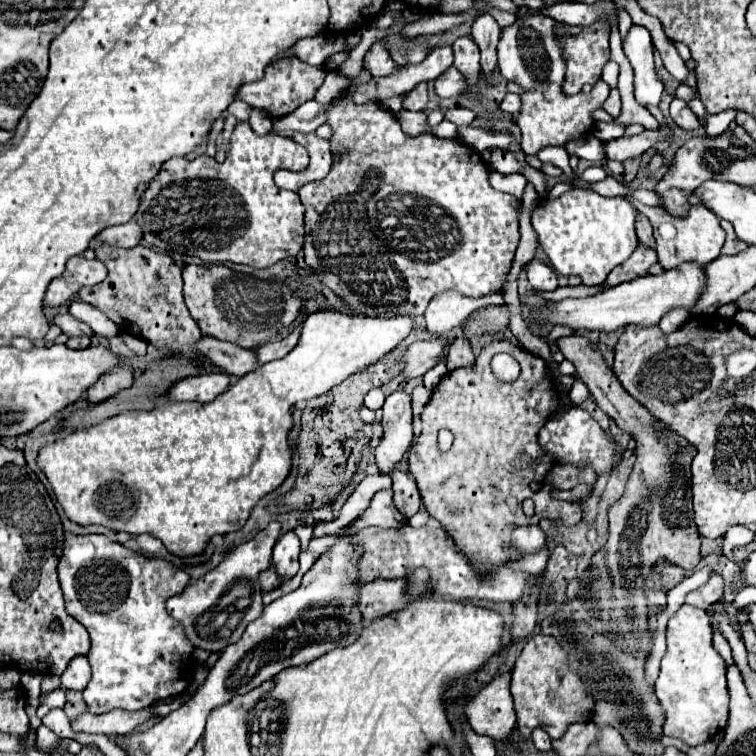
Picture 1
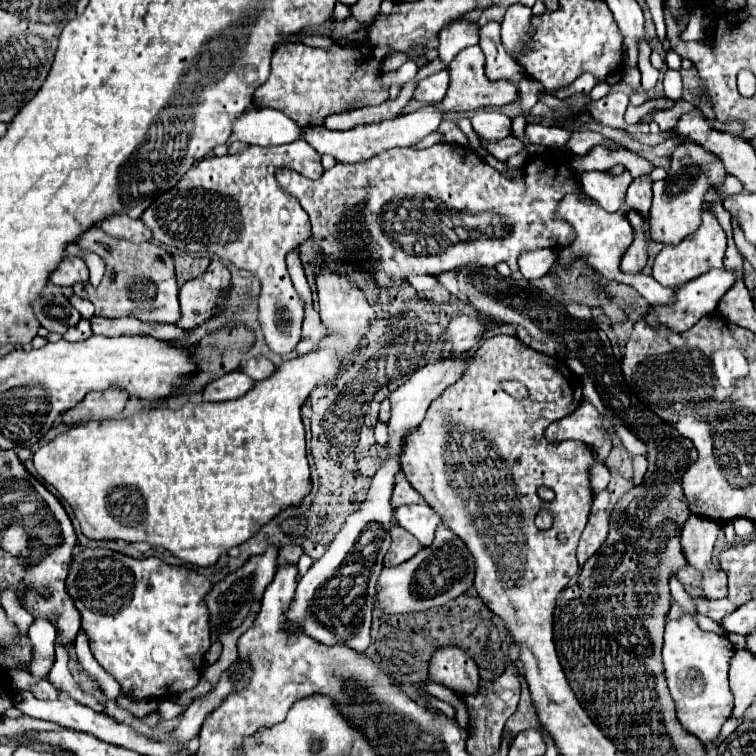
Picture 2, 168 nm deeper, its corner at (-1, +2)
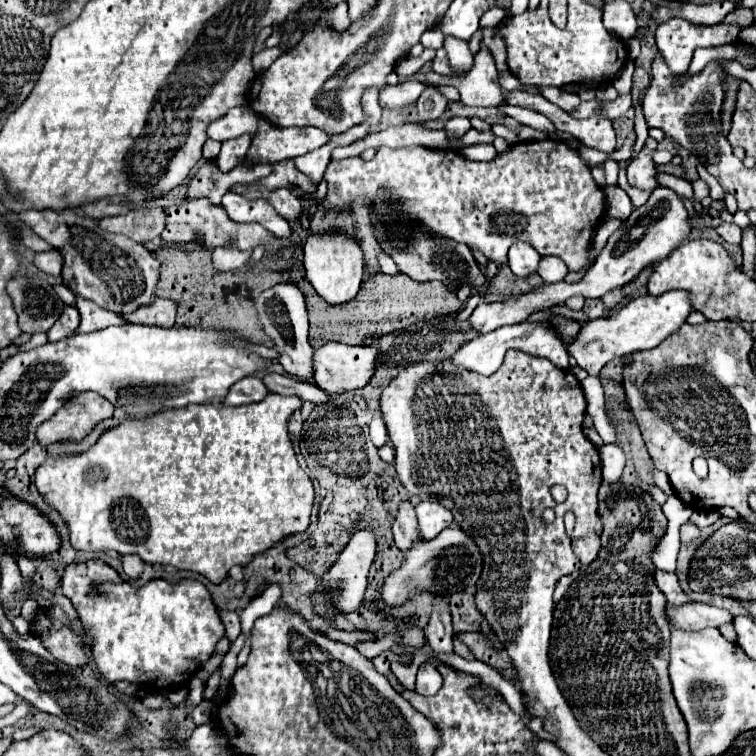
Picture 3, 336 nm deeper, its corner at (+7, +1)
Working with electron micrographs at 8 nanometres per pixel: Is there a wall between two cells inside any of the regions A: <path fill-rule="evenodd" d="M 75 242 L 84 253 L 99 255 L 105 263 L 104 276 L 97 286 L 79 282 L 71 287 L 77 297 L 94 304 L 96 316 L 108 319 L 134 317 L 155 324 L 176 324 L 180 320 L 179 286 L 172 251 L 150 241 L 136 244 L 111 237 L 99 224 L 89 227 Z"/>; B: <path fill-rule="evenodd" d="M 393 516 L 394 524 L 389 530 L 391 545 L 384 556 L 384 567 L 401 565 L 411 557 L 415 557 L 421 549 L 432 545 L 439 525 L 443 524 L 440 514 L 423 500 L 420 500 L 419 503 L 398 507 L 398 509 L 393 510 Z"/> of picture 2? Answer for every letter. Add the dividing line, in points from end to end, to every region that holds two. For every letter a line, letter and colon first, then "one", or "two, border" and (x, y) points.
A: one
B: two, border (394, 523), (405, 528), (423, 547)

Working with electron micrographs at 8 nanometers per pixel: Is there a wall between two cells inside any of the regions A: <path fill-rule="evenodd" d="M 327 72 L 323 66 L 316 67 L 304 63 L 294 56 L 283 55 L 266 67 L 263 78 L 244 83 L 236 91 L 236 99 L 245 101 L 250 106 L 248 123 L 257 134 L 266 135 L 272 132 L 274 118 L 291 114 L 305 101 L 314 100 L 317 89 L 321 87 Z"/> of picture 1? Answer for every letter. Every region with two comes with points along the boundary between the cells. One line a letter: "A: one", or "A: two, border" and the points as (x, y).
A: two, border (250, 108), (261, 109), (273, 118)

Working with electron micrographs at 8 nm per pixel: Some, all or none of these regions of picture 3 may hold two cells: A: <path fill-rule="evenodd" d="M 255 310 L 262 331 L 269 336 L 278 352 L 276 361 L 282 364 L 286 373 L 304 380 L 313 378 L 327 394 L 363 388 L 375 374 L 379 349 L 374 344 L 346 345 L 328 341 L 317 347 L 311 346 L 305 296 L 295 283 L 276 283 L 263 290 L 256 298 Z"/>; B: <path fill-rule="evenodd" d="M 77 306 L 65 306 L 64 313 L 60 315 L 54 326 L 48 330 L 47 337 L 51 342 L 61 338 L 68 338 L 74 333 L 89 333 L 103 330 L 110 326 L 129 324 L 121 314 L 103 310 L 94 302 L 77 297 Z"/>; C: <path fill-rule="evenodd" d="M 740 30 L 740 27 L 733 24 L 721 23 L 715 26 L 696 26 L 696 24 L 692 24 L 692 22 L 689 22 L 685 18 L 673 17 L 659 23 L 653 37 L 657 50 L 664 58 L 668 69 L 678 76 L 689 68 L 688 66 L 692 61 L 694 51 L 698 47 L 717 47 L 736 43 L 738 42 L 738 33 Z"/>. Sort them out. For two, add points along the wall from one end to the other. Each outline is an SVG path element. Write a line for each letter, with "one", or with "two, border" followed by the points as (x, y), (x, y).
A: two, border (313, 347), (311, 363), (313, 377)
B: two, border (75, 307), (79, 316), (76, 332)
C: one

